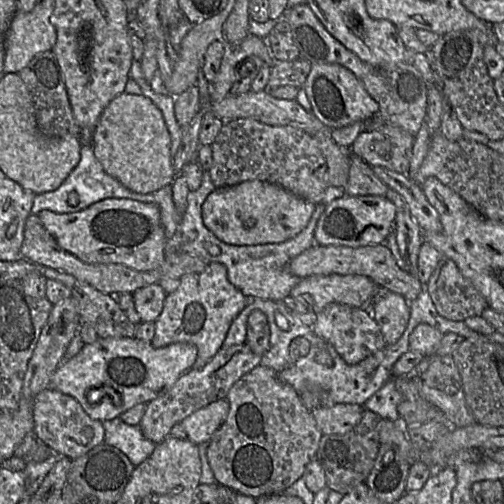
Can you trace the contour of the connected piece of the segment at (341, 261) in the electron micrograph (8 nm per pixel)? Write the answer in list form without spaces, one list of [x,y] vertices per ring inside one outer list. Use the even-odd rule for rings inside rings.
[[[314,244],[293,258],[288,268],[293,275],[301,279],[313,275],[363,275],[370,278],[380,289],[400,294],[410,303],[424,289],[424,285],[416,276],[399,268],[390,249],[384,244],[357,248]]]

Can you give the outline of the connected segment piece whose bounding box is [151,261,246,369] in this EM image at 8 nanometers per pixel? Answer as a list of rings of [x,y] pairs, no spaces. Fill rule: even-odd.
[[[209,262],[203,272],[185,274],[179,278],[180,285],[172,293],[167,294],[163,311],[155,321],[155,335],[152,346],[163,348],[172,343],[189,343],[196,346],[198,354],[192,368],[204,367],[222,348],[223,342],[233,320],[246,306],[245,297],[228,279],[226,267],[219,262]]]

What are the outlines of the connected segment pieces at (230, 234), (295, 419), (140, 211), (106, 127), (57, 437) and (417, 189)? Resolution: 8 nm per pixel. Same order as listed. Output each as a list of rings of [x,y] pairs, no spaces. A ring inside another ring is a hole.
[[[249,180],[217,187],[202,205],[205,226],[222,242],[243,246],[281,243],[299,234],[308,224],[316,204],[273,183]]]
[[[256,366],[250,372],[243,375],[229,390],[226,399],[230,403],[229,413],[225,422],[215,431],[209,441],[207,448],[207,458],[209,465],[215,477],[216,483],[226,487],[238,494],[250,496],[253,498],[259,498],[263,496],[269,496],[274,494],[282,494],[284,490],[299,480],[305,471],[306,466],[315,459],[316,452],[319,447],[320,440],[324,435],[316,426],[315,419],[301,401],[298,393],[289,385],[282,382],[273,369]]]
[[[107,198],[70,213],[40,211],[36,216],[58,245],[86,263],[117,263],[138,271],[158,269],[164,261],[166,235],[160,208],[127,198]]]
[[[122,93],[103,110],[92,132],[95,157],[105,172],[126,188],[147,194],[170,185],[176,177],[171,156],[171,135],[161,111],[147,97]]]
[[[49,388],[37,394],[33,401],[35,436],[59,456],[77,459],[104,442],[103,422],[92,419],[72,396]]]
[[[381,166],[372,167],[372,171],[384,184],[402,196],[413,220],[417,222],[423,233],[442,231],[439,214],[427,200],[418,182],[407,174]]]

